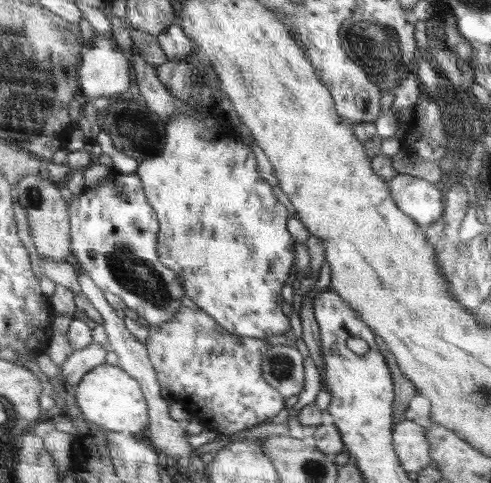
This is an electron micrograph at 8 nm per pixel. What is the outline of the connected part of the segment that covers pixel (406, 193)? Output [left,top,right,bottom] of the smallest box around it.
[388,174,445,228]

